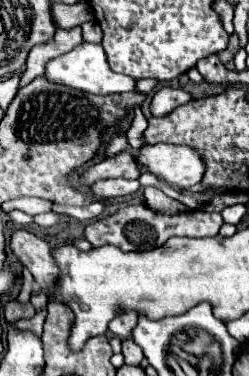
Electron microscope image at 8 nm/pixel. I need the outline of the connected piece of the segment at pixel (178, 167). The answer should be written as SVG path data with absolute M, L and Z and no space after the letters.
M174 144L142 146L136 152L136 162L140 168L178 190L188 190L198 184L204 172L202 158L192 148Z

